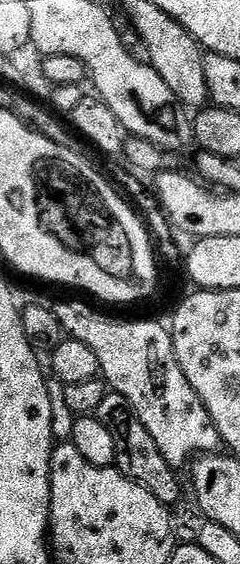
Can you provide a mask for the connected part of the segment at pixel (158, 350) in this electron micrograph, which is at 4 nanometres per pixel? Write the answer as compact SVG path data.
M56 303L54 309L63 323L64 333L70 339L85 342L85 346L89 346L89 350L97 354L102 379L107 381L113 391L129 401L131 411L138 416L145 430L153 434L153 442L157 442L157 450L165 454L172 468L182 469L181 466L186 460L191 462L204 454L215 454L220 451L219 432L215 429L215 423L211 421L209 410L187 381L177 360L171 333L164 325L162 328L151 320L106 320L101 313L94 312L87 304Z

